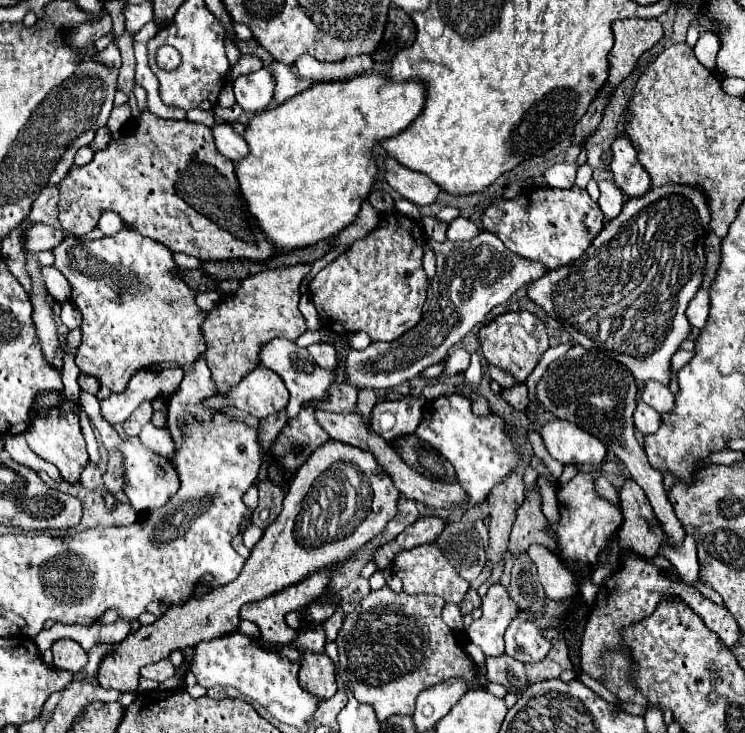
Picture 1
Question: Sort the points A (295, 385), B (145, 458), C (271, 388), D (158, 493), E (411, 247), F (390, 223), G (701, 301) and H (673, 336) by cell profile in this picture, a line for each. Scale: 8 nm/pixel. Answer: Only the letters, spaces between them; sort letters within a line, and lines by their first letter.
A
B D
C
E F
G
H

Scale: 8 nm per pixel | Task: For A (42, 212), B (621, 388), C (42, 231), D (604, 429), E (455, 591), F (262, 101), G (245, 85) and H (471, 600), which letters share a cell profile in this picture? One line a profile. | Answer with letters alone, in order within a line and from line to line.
A
B D
C
E
F G
H

